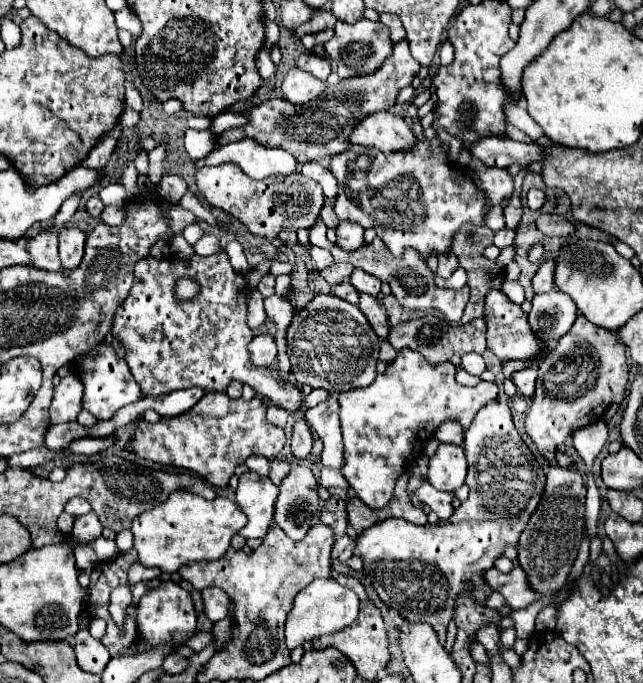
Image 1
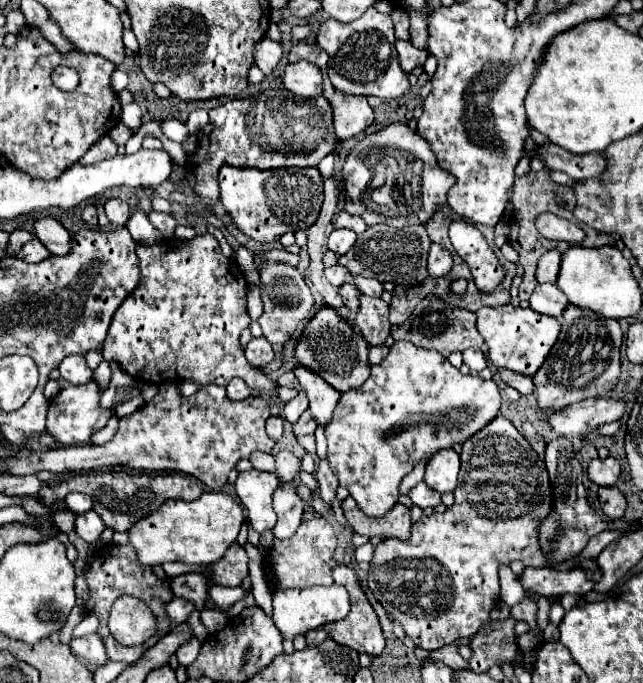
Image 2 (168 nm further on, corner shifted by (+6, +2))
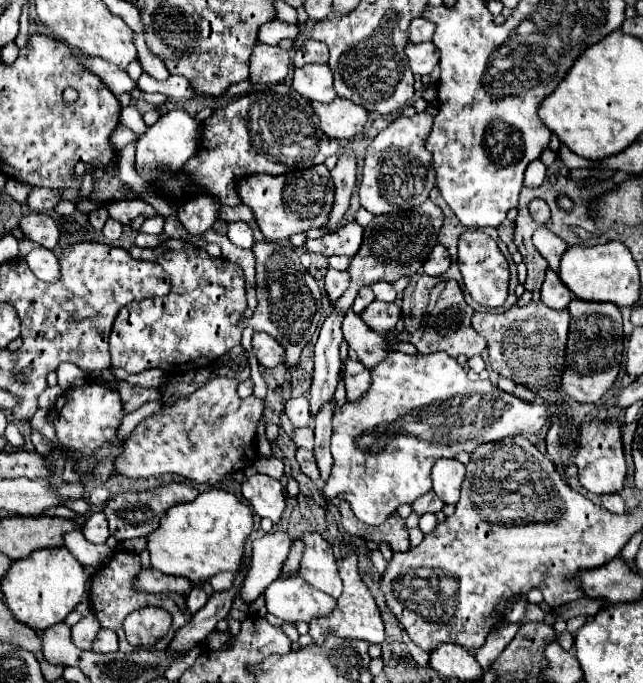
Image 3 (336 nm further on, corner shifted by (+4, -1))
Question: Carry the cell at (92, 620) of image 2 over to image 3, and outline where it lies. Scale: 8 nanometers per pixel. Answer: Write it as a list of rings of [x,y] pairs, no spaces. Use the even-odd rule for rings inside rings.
[[[91,613],[91,615],[85,615],[77,625],[71,627],[71,637],[79,649],[91,649],[91,643],[99,629],[101,629],[101,625],[95,619],[95,615]]]

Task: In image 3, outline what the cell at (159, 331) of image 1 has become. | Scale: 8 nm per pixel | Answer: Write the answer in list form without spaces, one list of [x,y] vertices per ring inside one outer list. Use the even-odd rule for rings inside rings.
[[[167,239],[155,249],[139,249],[131,247],[129,253],[137,259],[157,261],[171,277],[171,293],[161,299],[145,299],[143,303],[131,303],[119,311],[115,317],[109,345],[111,345],[111,363],[115,367],[125,369],[127,373],[141,373],[145,369],[163,369],[169,375],[177,375],[181,371],[207,367],[209,361],[227,353],[227,347],[237,347],[241,343],[241,325],[231,325],[229,315],[233,311],[243,313],[247,309],[245,297],[245,277],[243,269],[237,263],[231,263],[223,257],[211,259],[203,249],[191,245],[185,239]]]

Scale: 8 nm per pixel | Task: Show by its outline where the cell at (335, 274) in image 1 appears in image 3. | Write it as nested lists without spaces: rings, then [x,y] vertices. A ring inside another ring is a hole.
[[[327,269],[327,275],[325,275],[325,291],[327,291],[329,301],[339,299],[345,293],[347,287],[349,287],[349,275],[347,275],[347,271]]]

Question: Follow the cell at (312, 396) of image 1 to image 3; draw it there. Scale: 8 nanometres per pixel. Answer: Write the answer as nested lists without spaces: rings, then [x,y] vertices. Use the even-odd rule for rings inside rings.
[[[291,397],[291,399],[287,399],[285,413],[291,419],[293,427],[309,427],[311,425],[309,401],[305,397]]]

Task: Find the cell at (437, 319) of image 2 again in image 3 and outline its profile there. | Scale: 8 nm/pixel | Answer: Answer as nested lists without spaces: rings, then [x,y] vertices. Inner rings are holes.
[[[443,279],[431,289],[429,309],[423,317],[423,323],[421,323],[419,331],[409,335],[409,343],[413,343],[419,349],[419,353],[445,351],[453,359],[457,359],[459,355],[465,355],[465,357],[481,355],[487,349],[487,341],[473,329],[473,325],[471,325],[473,313],[475,311],[465,303],[463,291],[457,285],[457,281]]]

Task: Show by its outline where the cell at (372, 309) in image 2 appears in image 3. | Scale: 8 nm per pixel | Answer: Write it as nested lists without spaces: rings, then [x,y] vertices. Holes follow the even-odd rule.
[[[373,301],[371,305],[365,307],[361,313],[361,319],[377,333],[383,335],[387,327],[395,327],[401,315],[401,307],[397,303],[383,303],[383,301]]]

